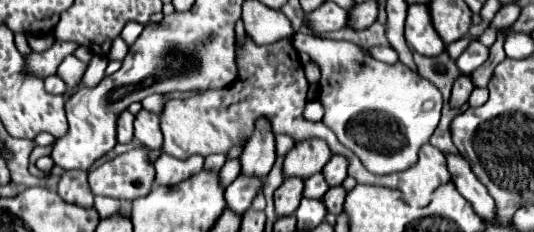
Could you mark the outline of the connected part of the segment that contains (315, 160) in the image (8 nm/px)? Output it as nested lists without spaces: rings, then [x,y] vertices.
[[[320,139],[300,141],[300,145],[294,145],[292,151],[286,155],[284,175],[308,179],[320,173],[324,165],[330,161],[330,157],[332,157],[332,151],[328,149],[326,141],[320,141]]]

